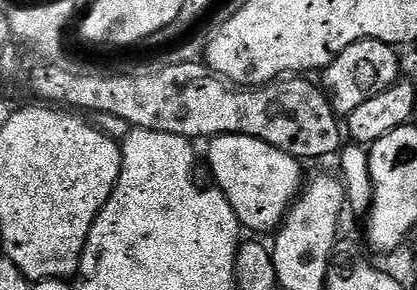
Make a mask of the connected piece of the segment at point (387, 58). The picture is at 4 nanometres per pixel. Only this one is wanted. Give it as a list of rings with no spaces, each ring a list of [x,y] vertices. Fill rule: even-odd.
[[[360,40],[343,54],[339,54],[330,62],[329,67],[324,69],[324,91],[329,97],[333,111],[338,117],[348,118],[355,110],[355,106],[363,106],[363,102],[371,102],[375,94],[383,94],[383,90],[393,87],[398,83],[401,72],[401,60],[397,57],[398,49],[392,44],[384,44],[381,40]]]

